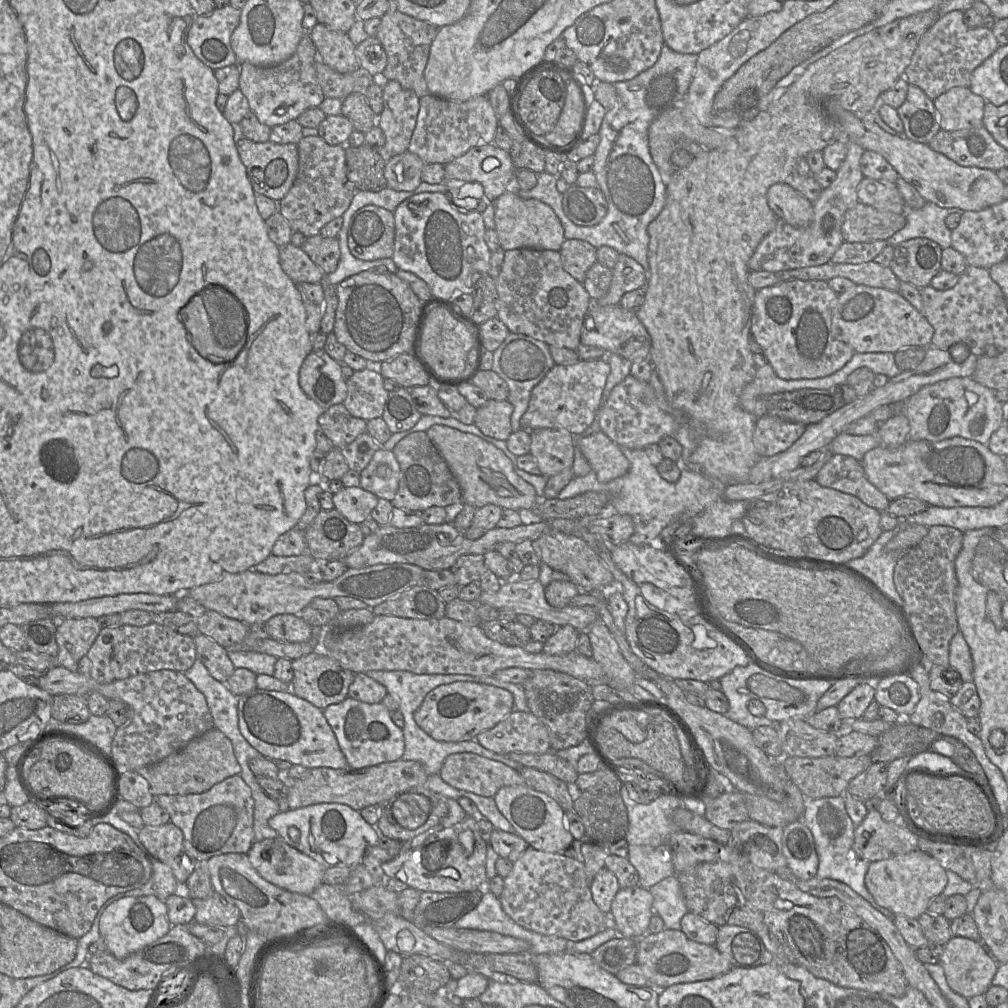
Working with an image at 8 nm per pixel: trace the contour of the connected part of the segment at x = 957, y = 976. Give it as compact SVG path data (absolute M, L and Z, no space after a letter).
M952 936L940 951L940 961L946 980L953 991L969 999L985 994L992 985L999 963L987 952L981 941Z

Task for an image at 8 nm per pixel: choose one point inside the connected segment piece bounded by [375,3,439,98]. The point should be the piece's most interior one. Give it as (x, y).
(407, 41)

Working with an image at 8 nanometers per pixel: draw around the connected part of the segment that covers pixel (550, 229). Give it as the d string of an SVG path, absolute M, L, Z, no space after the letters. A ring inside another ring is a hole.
M515 184L499 196L495 201L495 230L499 239L500 246L503 250L513 250L519 248L530 248L536 250L553 250L559 251L564 237L563 226L553 211L553 209L537 199L523 199L517 194Z

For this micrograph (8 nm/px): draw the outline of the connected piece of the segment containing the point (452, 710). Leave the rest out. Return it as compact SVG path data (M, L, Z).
M457 681L440 685L431 690L414 713L414 720L424 732L436 741L462 742L473 740L482 731L493 728L513 710L514 698L508 690L489 684Z

